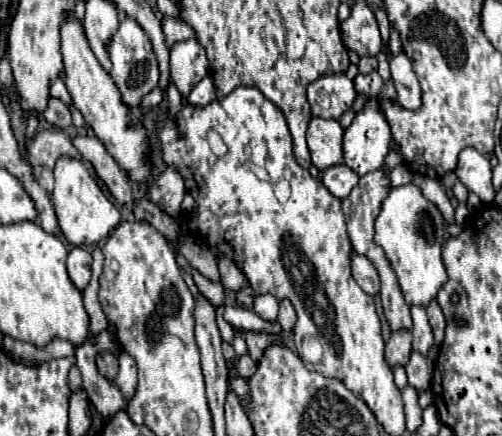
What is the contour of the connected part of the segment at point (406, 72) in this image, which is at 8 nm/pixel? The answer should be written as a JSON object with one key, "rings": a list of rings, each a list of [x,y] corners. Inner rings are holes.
{"rings":[[[404,52],[396,54],[390,60],[390,72],[392,72],[396,92],[398,92],[400,106],[416,112],[422,106],[422,92],[420,92],[420,84],[416,80],[416,76],[412,72],[412,64]]]}

